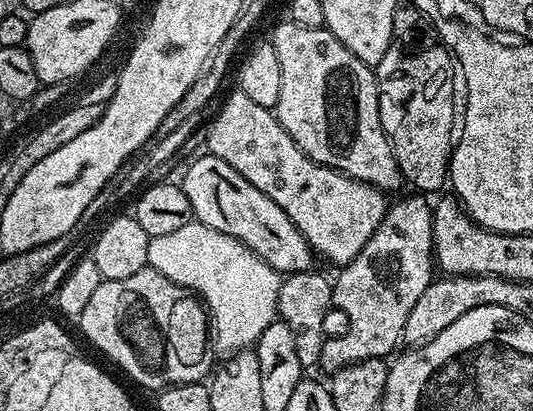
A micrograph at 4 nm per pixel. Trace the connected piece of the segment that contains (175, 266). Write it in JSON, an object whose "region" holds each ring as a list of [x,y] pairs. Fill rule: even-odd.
{"region":[[[190,221],[169,235],[150,238],[148,265],[197,294],[209,313],[213,348],[222,355],[257,346],[264,327],[276,319],[280,274],[232,235]]]}

